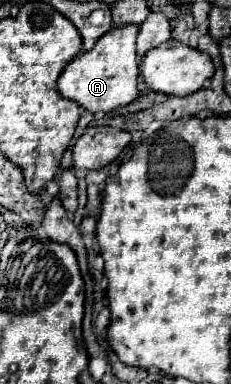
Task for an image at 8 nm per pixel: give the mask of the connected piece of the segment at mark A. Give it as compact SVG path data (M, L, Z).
M133 24L115 28L107 32L103 38L99 38L91 52L83 52L75 60L71 60L57 82L61 96L77 102L79 108L91 114L97 114L97 112L107 114L107 112L113 112L121 106L135 102L139 96L139 88L137 88L139 60L135 52L137 30L139 28Z

